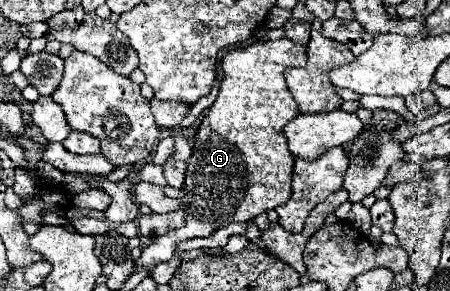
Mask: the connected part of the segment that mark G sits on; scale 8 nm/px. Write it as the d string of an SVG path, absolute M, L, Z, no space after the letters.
M287 38L257 42L245 50L231 50L223 58L225 78L219 96L199 126L193 154L187 162L183 196L179 198L185 212L185 226L153 240L141 258L135 260L135 270L139 266L153 270L159 262L169 262L175 242L179 240L205 238L205 204L207 220L225 226L253 220L261 212L287 202L291 196L293 156L287 150L283 126L295 118L299 110L285 84L283 72L287 66L303 66L305 62L305 46L297 46Z

